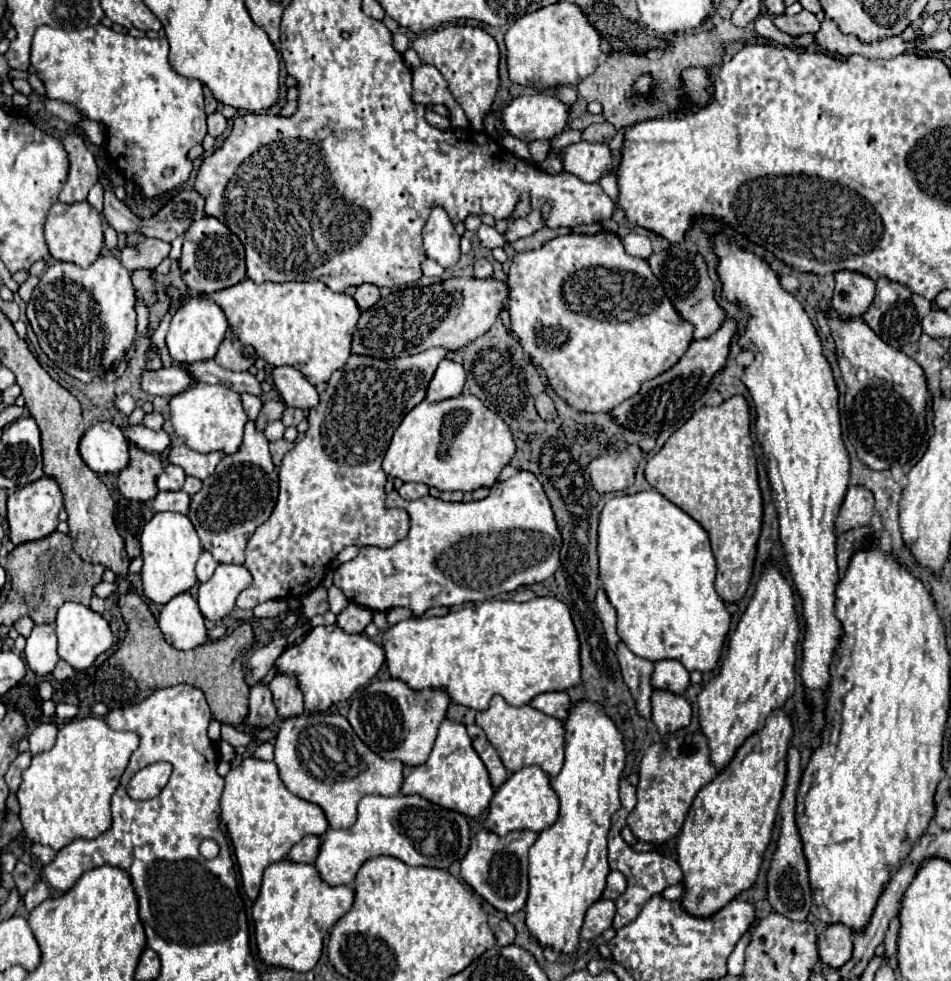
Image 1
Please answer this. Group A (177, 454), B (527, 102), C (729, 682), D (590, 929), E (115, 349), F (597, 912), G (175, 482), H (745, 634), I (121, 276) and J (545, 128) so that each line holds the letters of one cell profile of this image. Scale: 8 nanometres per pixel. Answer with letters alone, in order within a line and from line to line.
A
B J
C H
D F
E I
G

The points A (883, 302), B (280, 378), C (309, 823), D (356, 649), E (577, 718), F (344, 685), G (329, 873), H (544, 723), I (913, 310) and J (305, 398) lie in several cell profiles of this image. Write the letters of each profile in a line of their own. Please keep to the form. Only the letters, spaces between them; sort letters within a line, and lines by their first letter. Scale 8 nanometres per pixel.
A I
B J
C
D F
E
G
H

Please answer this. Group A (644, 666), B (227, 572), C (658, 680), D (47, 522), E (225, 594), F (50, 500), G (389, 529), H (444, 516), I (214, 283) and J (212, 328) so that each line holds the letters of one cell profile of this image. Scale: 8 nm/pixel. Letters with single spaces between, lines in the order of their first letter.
A
B E
C
D F
G
H
I
J

